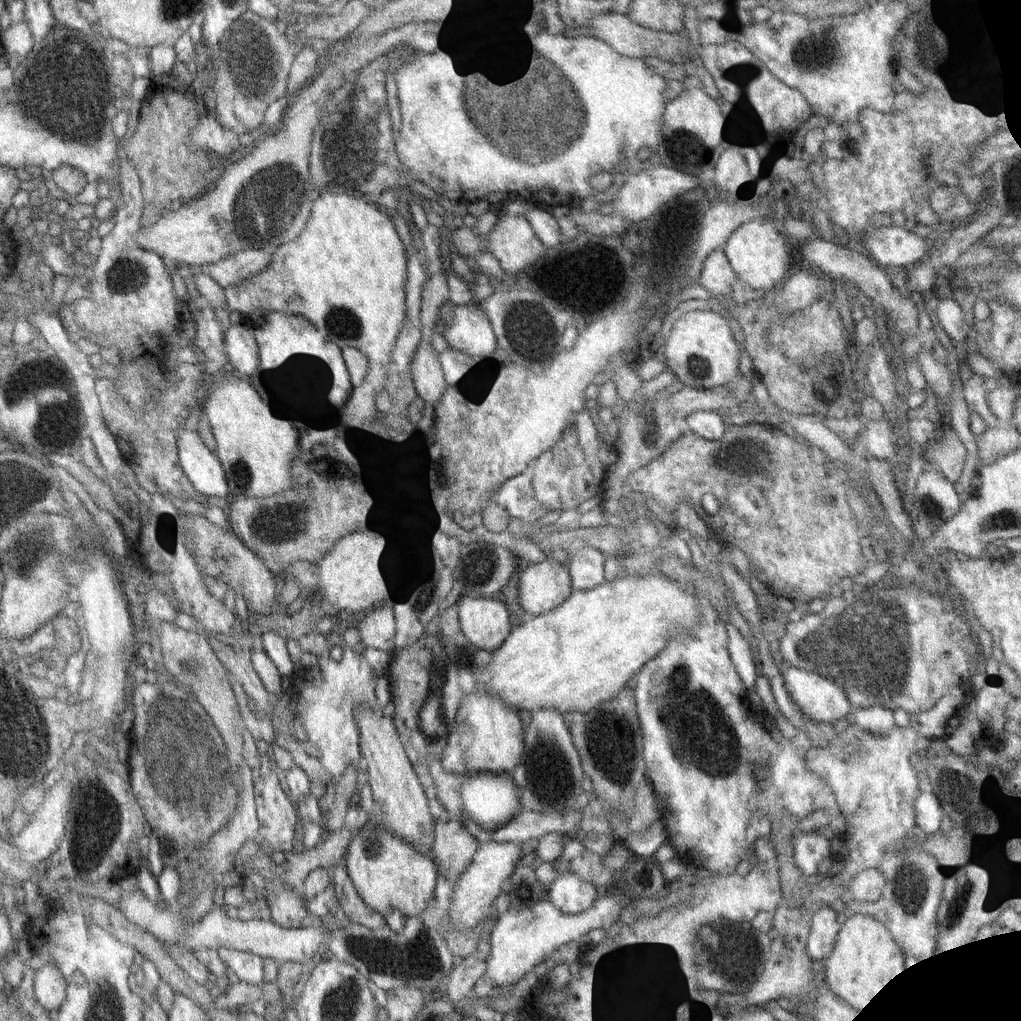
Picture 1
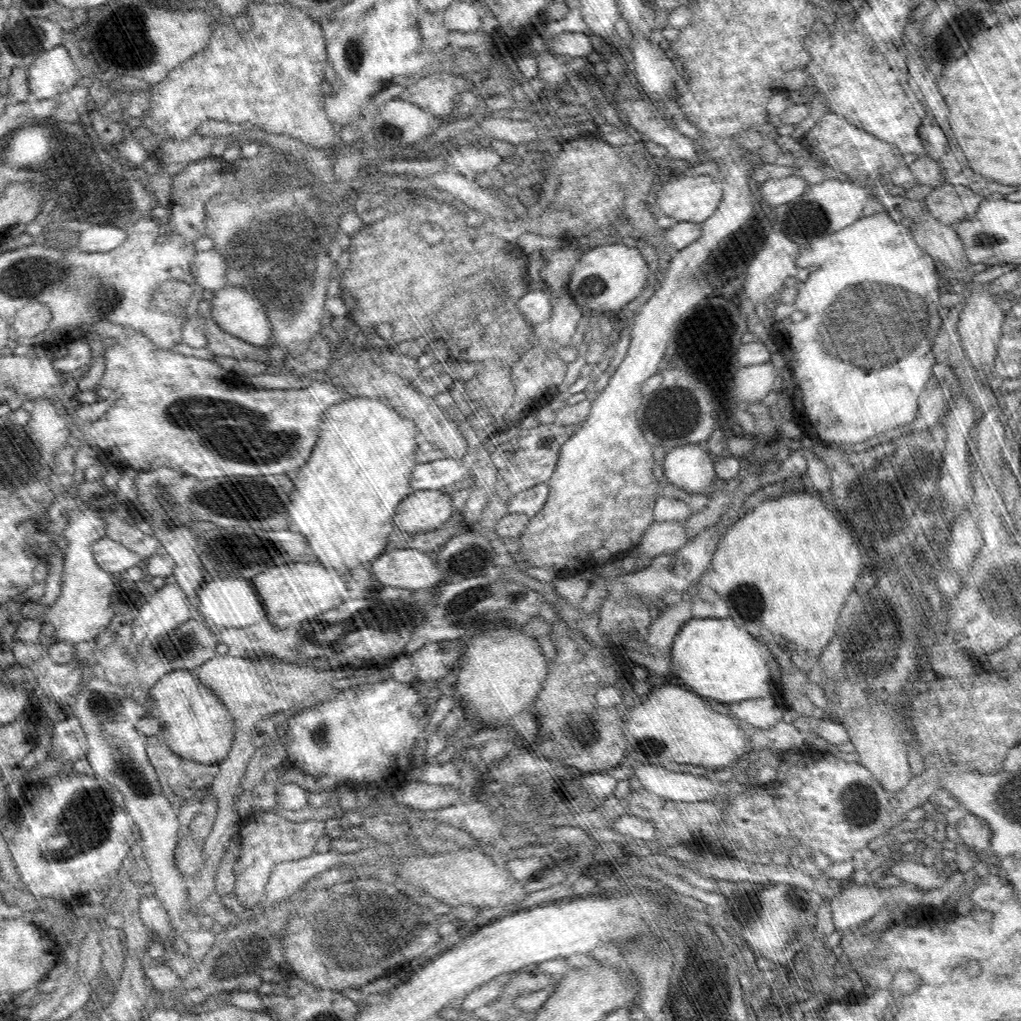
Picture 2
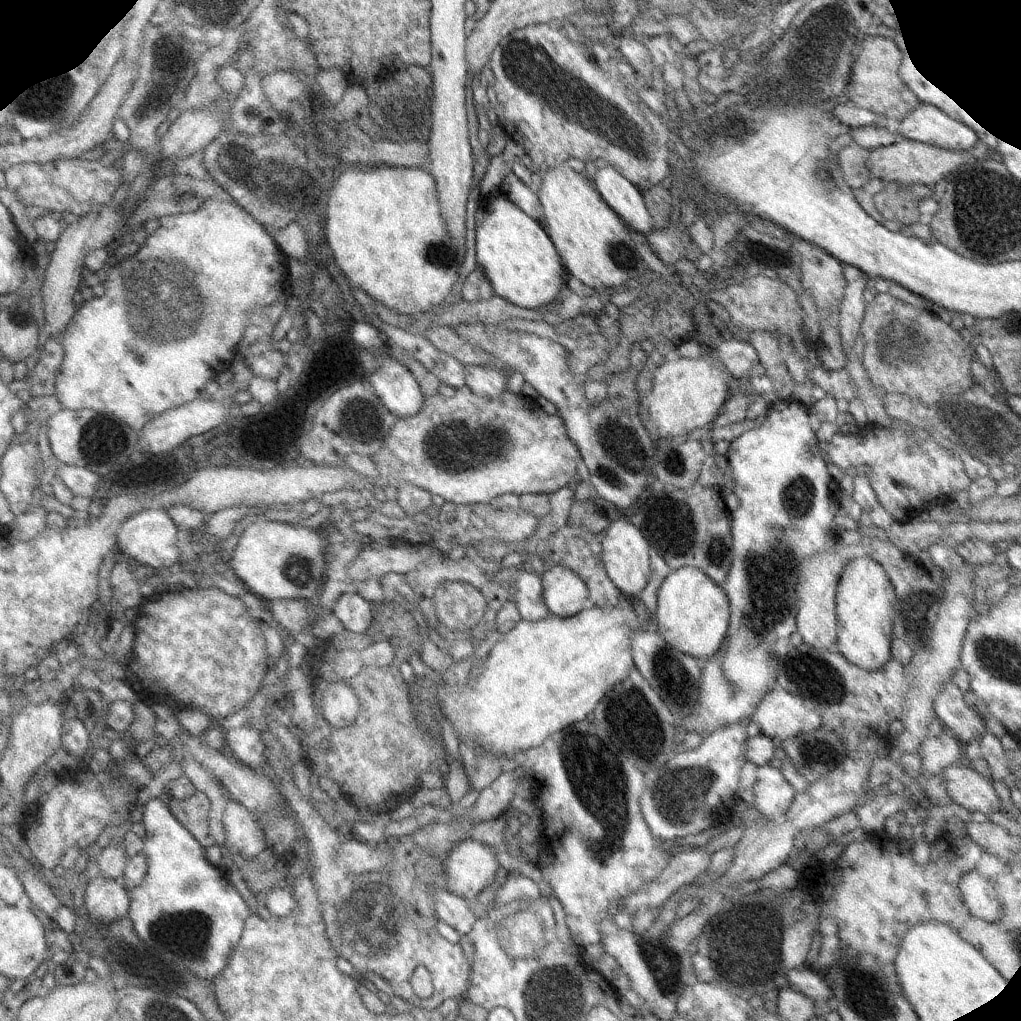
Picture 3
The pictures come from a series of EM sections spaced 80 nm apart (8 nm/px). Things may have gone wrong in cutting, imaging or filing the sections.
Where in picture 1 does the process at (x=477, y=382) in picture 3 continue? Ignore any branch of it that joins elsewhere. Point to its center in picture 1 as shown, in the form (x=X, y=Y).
(x=427, y=376)

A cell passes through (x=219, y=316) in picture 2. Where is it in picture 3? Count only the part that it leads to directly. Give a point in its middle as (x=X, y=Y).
(x=469, y=867)

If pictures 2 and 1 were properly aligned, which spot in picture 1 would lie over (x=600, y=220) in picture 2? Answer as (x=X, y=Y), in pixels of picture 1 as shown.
(x=762, y=343)

